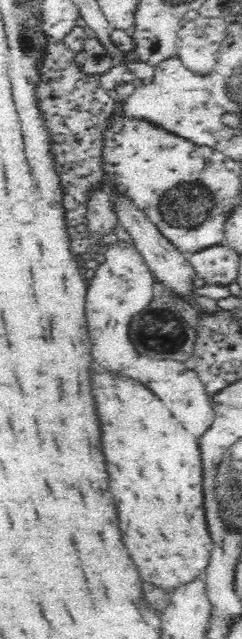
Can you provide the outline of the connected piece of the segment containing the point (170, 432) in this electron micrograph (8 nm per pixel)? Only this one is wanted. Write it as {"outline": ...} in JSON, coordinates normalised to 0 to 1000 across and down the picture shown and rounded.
{"outline":[[[384,579],[368,595],[417,667],[417,698],[450,736],[450,761],[492,798],[508,842],[525,842],[525,858],[550,861],[541,870],[566,879],[657,883],[657,889],[574,889],[583,905],[665,920],[731,920],[806,905],[835,906],[868,876],[872,842],[855,833],[839,795],[839,731],[822,685],[781,679],[698,634],[674,629],[657,617],[632,617],[632,609],[607,601],[459,579]]]}

